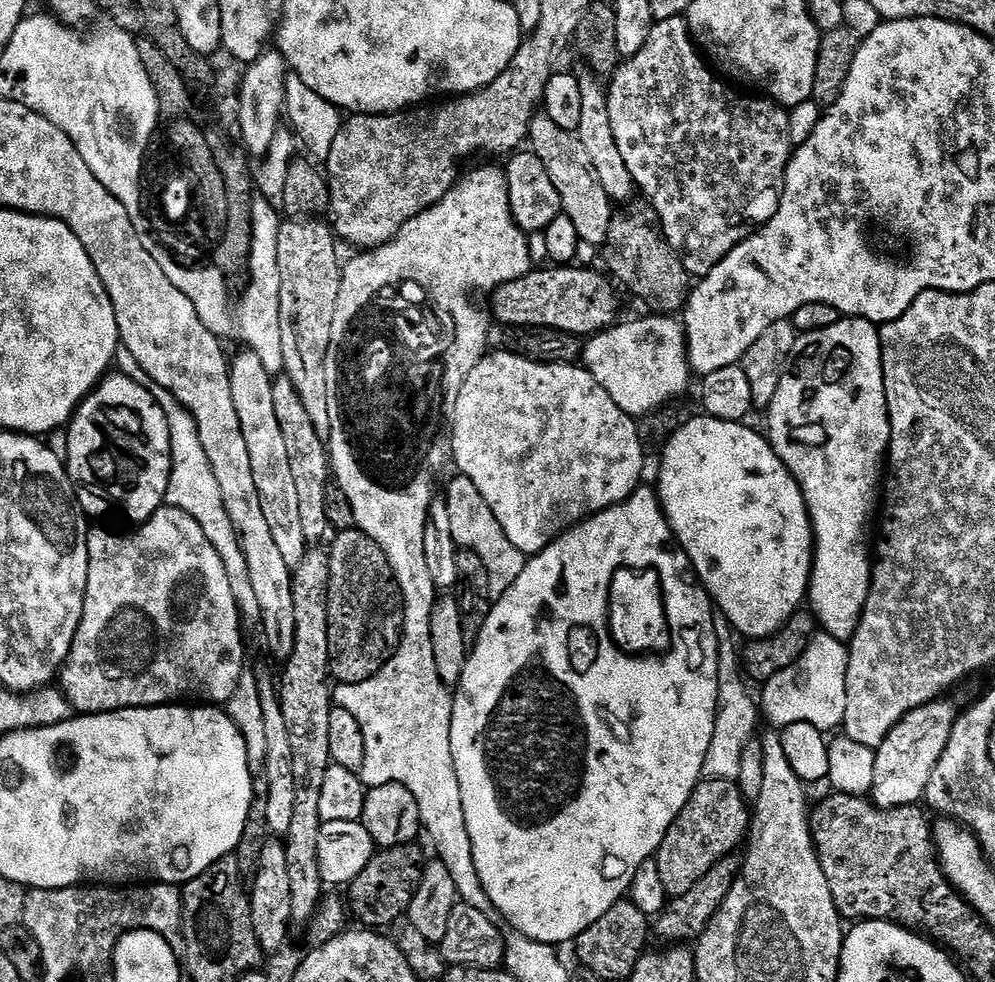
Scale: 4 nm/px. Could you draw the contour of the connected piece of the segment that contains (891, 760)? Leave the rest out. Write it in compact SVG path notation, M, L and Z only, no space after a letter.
M943 699L924 704L906 714L880 747L875 749L876 774L870 799L877 808L906 808L925 799L932 771L940 765L953 732L957 731L956 712Z

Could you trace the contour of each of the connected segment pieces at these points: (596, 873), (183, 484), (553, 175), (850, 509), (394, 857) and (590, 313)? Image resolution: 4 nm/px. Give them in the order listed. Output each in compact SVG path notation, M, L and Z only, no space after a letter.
M641 486L633 492L632 497L623 500L621 504L607 508L595 516L588 517L587 520L581 520L575 528L564 533L556 543L545 548L542 552L537 552L525 563L522 574L513 584L507 585L504 597L492 608L492 613L484 620L484 625L480 628L480 637L471 645L470 651L465 662L465 668L462 670L461 678L458 683L458 690L454 696L452 705L452 726L450 734L450 748L454 758L454 770L458 774L458 786L462 790L462 810L466 814L466 830L470 834L470 842L474 850L474 866L478 866L478 878L490 894L490 902L502 910L502 914L507 920L526 938L537 940L543 944L561 946L567 942L575 941L576 937L596 922L615 904L625 899L626 893L631 889L638 874L640 867L647 865L660 850L660 844L666 838L673 822L678 818L680 811L686 806L686 802L692 797L692 791L700 783L704 776L704 763L706 756L711 748L711 742L714 738L716 726L716 715L720 710L720 640L716 637L716 616L712 597L708 595L704 585L699 583L697 577L686 576L686 584L680 584L682 580L672 580L672 592L676 592L676 602L672 606L678 608L678 622L690 626L692 630L686 630L684 638L690 638L690 644L682 644L678 648L660 648L660 556L666 556L674 546L680 546L676 536L672 533L672 527L668 525L668 519L664 516L664 508L660 504L660 497L655 487L647 488Z
M176 410L171 413L168 425L172 435L172 477L168 483L167 503L173 508L190 514L202 526L206 538L218 550L226 570L231 574L232 586L236 590L236 599L240 601L241 613L253 611L254 604L251 591L247 585L248 571L244 555L240 553L240 541L232 531L232 523L224 505L224 495L218 486L218 478L214 478L214 470L210 458L206 458L206 450L200 441L196 428L196 419L188 412Z
M538 112L529 128L529 143L539 160L546 166L551 181L560 196L563 213L574 223L581 241L585 244L605 245L609 230L614 223L612 216L613 201L610 200L605 186L597 176L589 151L573 132L558 126L546 112Z
M848 318L843 322L823 328L820 332L811 333L808 349L801 351L795 357L790 371L780 377L780 385L772 399L771 408L767 409L768 432L767 439L778 458L790 470L792 477L799 482L804 492L804 501L808 503L808 516L812 519L814 533L814 563L812 565L812 582L808 585L807 603L811 611L818 617L818 624L827 635L843 642L851 642L860 629L861 617L869 607L868 599L872 593L872 569L874 567L874 552L868 548L868 527L872 524L872 515L876 512L876 499L880 496L880 471L885 471L888 447L892 443L892 418L890 415L890 399L888 385L884 381L884 350L880 347L880 334L877 325L870 320Z
M413 842L410 844L403 844L401 848L387 849L386 854L378 854L370 862L370 866L358 874L358 878L352 881L350 887L347 889L348 900L350 905L350 912L361 920L363 927L368 930L384 930L387 924L395 922L399 916L403 917L408 911L408 907L412 904L412 896L418 890L420 879L424 877L424 866L426 863L426 855L419 848L419 843Z
M548 266L552 268L544 268L539 270L533 270L528 275L518 278L514 282L506 282L495 292L491 293L490 300L492 300L492 312L501 320L504 324L509 324L512 330L551 330L554 332L570 332L577 338L591 338L598 332L604 331L606 328L611 328L617 323L618 317L616 315L620 312L620 300L616 297L616 292L612 289L614 287L613 281L609 279L607 275L599 276L596 272L591 272L588 268L576 268L577 266Z

